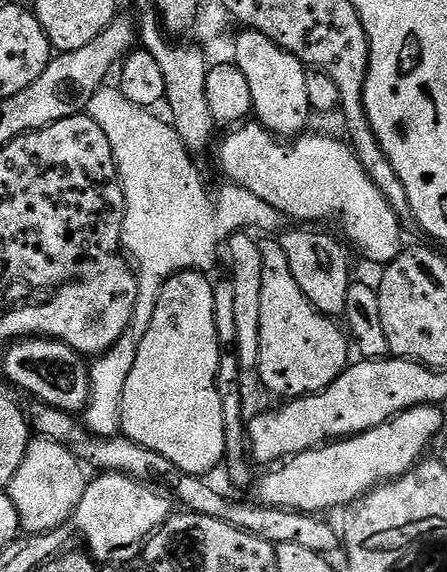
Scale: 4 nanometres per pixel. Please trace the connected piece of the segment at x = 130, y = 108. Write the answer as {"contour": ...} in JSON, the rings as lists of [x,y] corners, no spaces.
{"contour":[[[118,87],[98,89],[93,99],[89,99],[85,113],[86,116],[92,117],[97,127],[101,127],[101,131],[105,131],[105,139],[109,139],[109,147],[113,147],[113,159],[125,195],[123,249],[133,262],[133,268],[139,278],[137,303],[133,307],[131,326],[123,332],[121,339],[117,339],[112,349],[94,358],[89,365],[91,395],[85,410],[86,428],[97,437],[118,437],[121,433],[121,399],[125,391],[125,379],[129,379],[129,371],[133,371],[141,339],[145,339],[145,331],[149,331],[149,323],[153,323],[157,295],[167,279],[188,271],[211,271],[215,265],[215,252],[218,249],[220,252],[221,246],[231,234],[260,229],[261,232],[267,233],[263,235],[271,235],[280,228],[279,224],[284,224],[285,218],[282,213],[269,207],[265,199],[257,199],[253,191],[245,191],[245,187],[240,185],[223,183],[214,201],[206,183],[199,178],[198,169],[191,162],[194,161],[192,154],[187,152],[181,135],[177,135],[170,120],[163,118],[162,121],[150,108],[129,103],[129,99],[125,99]]]}

